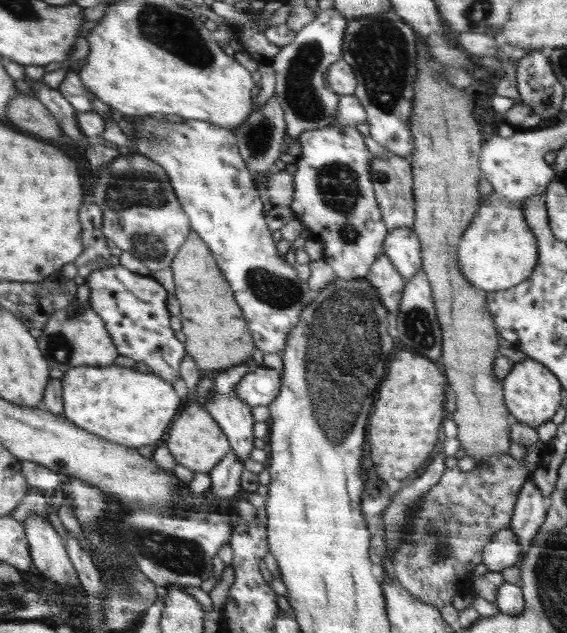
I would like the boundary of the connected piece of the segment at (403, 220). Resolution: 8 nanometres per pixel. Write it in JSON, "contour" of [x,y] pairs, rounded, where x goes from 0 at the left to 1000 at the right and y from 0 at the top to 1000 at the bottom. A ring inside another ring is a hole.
{"contour":[[[681,237],[681,251],[658,250],[654,278],[661,289],[661,302],[679,355],[691,365],[698,360],[727,360],[734,352],[734,314],[728,305],[728,264],[721,250],[704,248]]]}

